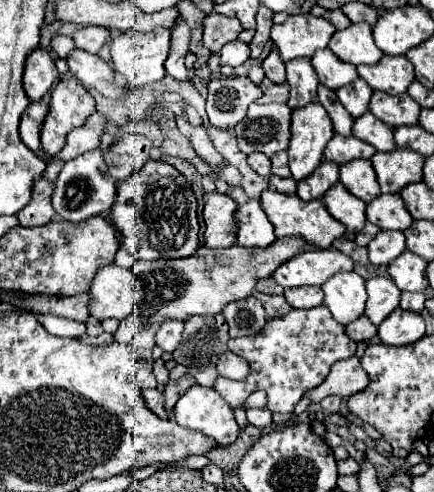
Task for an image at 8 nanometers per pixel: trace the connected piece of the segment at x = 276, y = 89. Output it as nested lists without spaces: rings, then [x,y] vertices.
[[[265,78],[259,88],[263,90],[263,96],[257,100],[259,104],[269,104],[269,102],[281,102],[281,104],[287,104],[287,94],[289,94],[289,86],[287,82],[283,84],[275,84],[271,82],[269,78]]]

